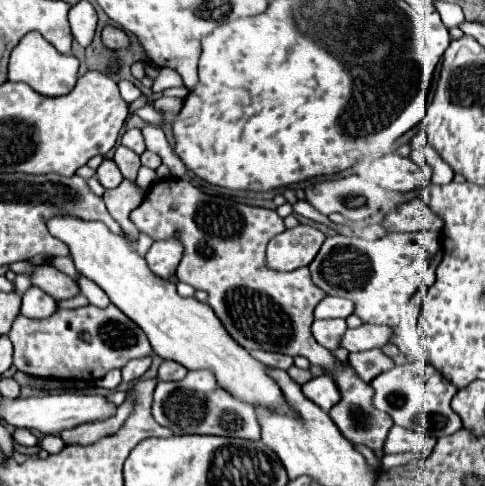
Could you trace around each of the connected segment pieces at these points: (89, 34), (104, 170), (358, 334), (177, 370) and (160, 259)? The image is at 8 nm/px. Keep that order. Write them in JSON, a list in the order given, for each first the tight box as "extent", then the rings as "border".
[{"extent":[70,1,96,47],"border":[[[80,1],[70,9],[70,25],[72,25],[72,35],[78,41],[78,45],[88,47],[94,37],[96,29],[96,9],[92,7],[90,1]]]},{"extent":[96,159,122,189],"border":[[[104,159],[102,161],[102,165],[98,167],[98,171],[96,171],[96,177],[98,177],[98,181],[104,185],[104,189],[114,189],[114,187],[118,187],[120,183],[122,183],[122,173],[120,173],[120,169],[116,167],[116,163],[112,161],[112,159]]]},{"extent":[340,323,392,353],"border":[[[364,323],[356,329],[346,329],[346,333],[340,339],[340,347],[344,347],[350,353],[366,351],[366,349],[374,349],[374,347],[384,347],[390,341],[390,337],[392,337],[390,327]]]},{"extent":[158,361,188,381],"border":[[[164,361],[158,369],[158,379],[160,381],[180,381],[186,377],[186,373],[188,373],[188,369],[178,365],[176,361]]]},{"extent":[146,237,184,279],"border":[[[170,237],[164,241],[154,241],[146,253],[146,261],[152,273],[156,273],[162,279],[168,279],[176,271],[182,259],[182,253],[184,253],[184,247],[180,245],[180,239]]]}]

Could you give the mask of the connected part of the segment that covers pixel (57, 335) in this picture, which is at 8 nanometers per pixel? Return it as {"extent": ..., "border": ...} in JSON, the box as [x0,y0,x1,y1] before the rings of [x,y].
{"extent":[12,305,152,381],"border":[[[86,305],[80,309],[58,309],[46,319],[28,319],[18,315],[12,323],[14,365],[18,371],[40,379],[66,381],[98,381],[110,369],[124,367],[130,359],[152,355],[152,347],[144,331],[132,323],[120,309]]]}

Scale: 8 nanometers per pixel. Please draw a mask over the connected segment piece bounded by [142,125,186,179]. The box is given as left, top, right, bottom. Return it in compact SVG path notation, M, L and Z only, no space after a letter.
M146 125L146 127L142 129L142 137L144 137L146 149L152 151L152 153L156 153L156 155L160 155L162 163L170 169L172 177L180 179L180 177L186 175L184 163L176 157L176 153L174 153L172 147L168 145L168 141L166 141L166 137L164 137L164 131L162 131L160 127L156 127L156 125Z

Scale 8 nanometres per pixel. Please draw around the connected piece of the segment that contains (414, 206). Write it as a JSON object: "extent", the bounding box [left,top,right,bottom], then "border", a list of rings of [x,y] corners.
{"extent":[384,199,444,233],"border":[[[416,199],[410,203],[400,205],[396,211],[392,211],[390,215],[386,215],[384,219],[384,227],[388,231],[406,231],[406,233],[414,233],[414,231],[436,231],[440,233],[440,229],[444,227],[444,221],[440,221],[440,217],[436,217],[436,213],[432,213],[432,209],[428,209],[428,205],[424,205],[424,201]]]}

